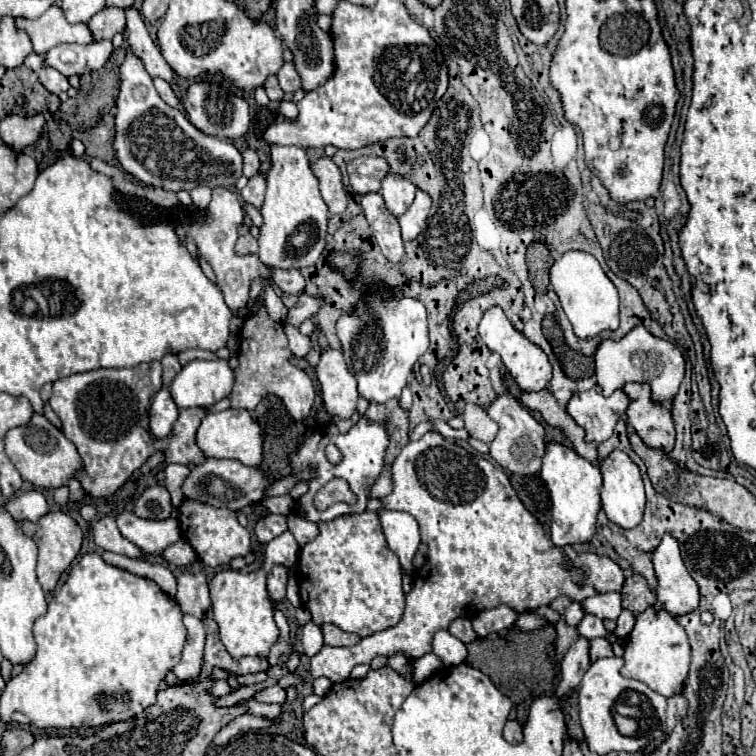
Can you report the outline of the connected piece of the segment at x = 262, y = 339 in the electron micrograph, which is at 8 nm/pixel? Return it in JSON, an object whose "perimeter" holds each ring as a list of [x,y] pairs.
{"perimeter":[[[258,306],[246,318],[246,322],[240,330],[238,366],[234,368],[236,384],[230,394],[230,408],[244,408],[244,410],[252,412],[264,396],[276,394],[282,398],[288,413],[294,420],[304,420],[314,406],[316,392],[314,392],[312,380],[306,376],[306,372],[290,364],[290,356],[292,356],[292,352],[288,348],[288,340],[286,340],[282,324],[270,320],[266,308]]]}

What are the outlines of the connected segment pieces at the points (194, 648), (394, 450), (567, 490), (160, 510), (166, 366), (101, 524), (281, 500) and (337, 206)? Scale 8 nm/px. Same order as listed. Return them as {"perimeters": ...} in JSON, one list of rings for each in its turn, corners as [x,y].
{"perimeters":[[[[186,614],[184,616],[184,626],[188,628],[188,640],[182,652],[182,660],[174,668],[174,674],[180,682],[192,682],[194,678],[200,676],[202,672],[202,654],[204,654],[204,624],[200,618]]],[[[388,400],[386,404],[370,404],[366,410],[368,422],[380,422],[386,426],[390,444],[384,456],[386,464],[392,464],[398,452],[408,444],[408,412],[398,408],[398,400]]],[[[548,444],[542,458],[542,480],[550,490],[552,500],[552,522],[550,522],[550,540],[554,546],[562,548],[566,544],[586,544],[596,532],[596,514],[600,510],[600,486],[602,474],[600,468],[588,460],[582,460],[572,448],[562,444]]],[[[150,486],[142,492],[142,496],[136,500],[134,514],[144,520],[166,520],[170,518],[172,500],[166,486]]],[[[168,354],[168,356],[162,358],[162,370],[164,370],[162,372],[164,388],[168,388],[172,384],[172,380],[174,380],[174,376],[182,370],[182,366],[180,366],[180,362],[178,362],[178,358],[174,354]]],[[[112,516],[98,518],[98,522],[92,524],[92,534],[94,534],[96,546],[100,546],[104,550],[124,554],[124,556],[130,556],[130,558],[144,558],[144,554],[138,546],[134,546],[126,538],[122,538]]],[[[286,494],[286,496],[276,496],[276,498],[264,498],[262,506],[266,508],[266,514],[288,514],[294,506],[294,500]]],[[[320,158],[312,164],[312,172],[318,178],[320,194],[328,206],[330,214],[340,214],[346,210],[346,190],[342,186],[342,176],[332,158]]]]}

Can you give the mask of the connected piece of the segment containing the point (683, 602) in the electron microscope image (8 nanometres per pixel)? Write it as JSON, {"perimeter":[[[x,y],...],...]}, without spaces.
{"perimeter":[[[666,534],[656,552],[652,552],[652,564],[658,578],[654,608],[662,608],[672,616],[682,616],[696,610],[700,600],[698,584],[694,584],[692,576],[686,572],[678,542],[670,534]]]}

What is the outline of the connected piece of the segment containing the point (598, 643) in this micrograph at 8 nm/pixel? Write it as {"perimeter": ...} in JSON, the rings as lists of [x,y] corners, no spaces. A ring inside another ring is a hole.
{"perimeter":[[[594,638],[590,642],[590,662],[606,656],[612,656],[612,646],[604,638]]]}

